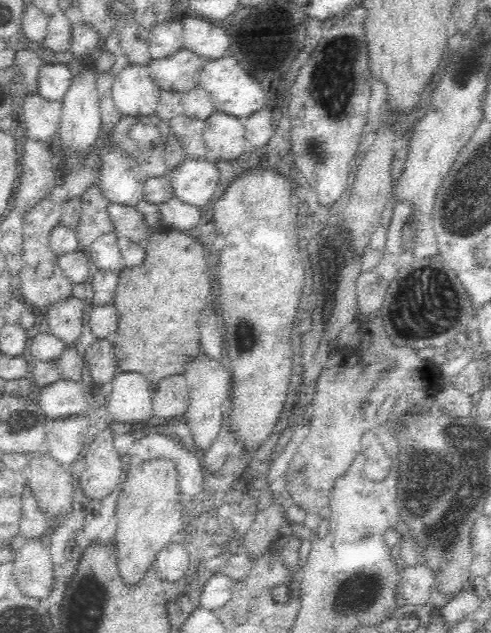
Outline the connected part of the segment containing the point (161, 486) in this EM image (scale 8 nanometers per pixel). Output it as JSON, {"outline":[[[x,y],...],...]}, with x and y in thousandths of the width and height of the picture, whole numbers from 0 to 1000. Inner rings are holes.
{"outline":[[[271,727],[261,738],[259,757],[238,782],[234,817],[242,823],[234,864],[238,893],[255,924],[279,927],[310,899],[320,874],[348,858],[348,848],[373,833],[373,804],[360,788],[356,735],[344,728]],[[328,801],[328,804],[312,804]]]}

